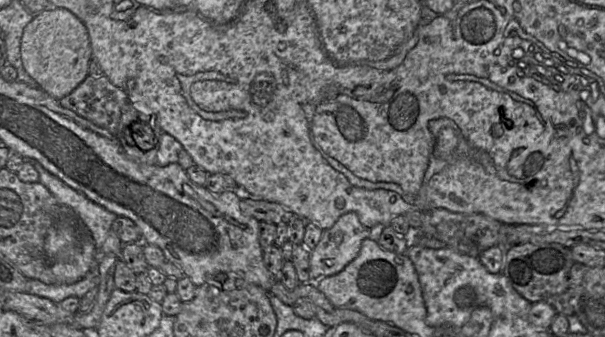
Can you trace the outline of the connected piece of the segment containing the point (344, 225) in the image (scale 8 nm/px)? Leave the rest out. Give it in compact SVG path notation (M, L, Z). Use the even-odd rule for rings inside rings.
M348 212L340 216L331 228L323 231L319 243L311 251L310 281L317 283L322 277L340 272L358 256L363 240L371 236L373 231L360 222L357 213Z

